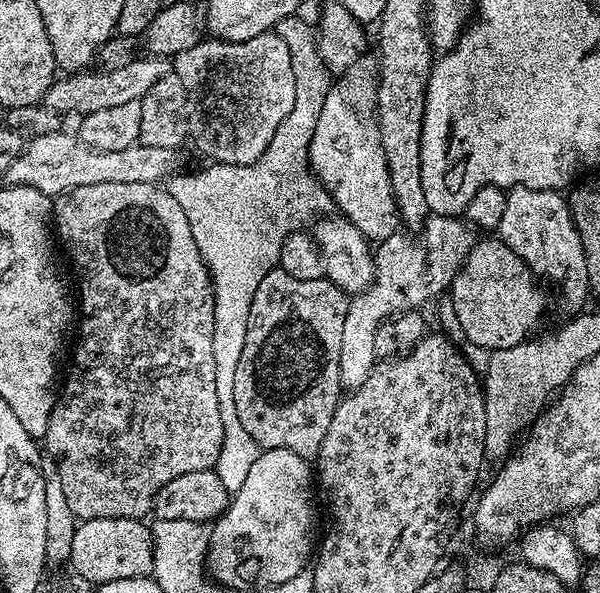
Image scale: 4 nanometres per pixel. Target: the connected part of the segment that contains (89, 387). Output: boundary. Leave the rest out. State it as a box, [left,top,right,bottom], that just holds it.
[43,182,223,521]

